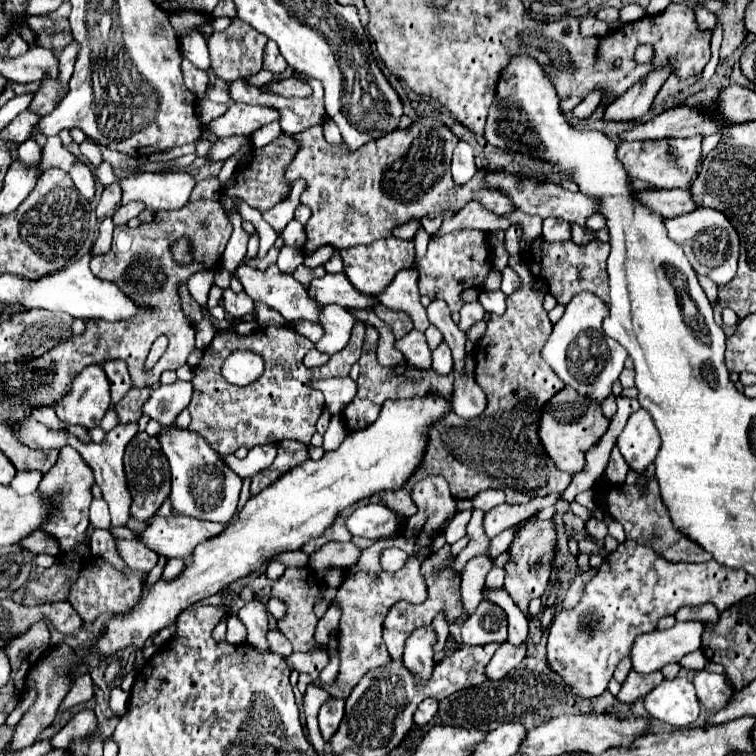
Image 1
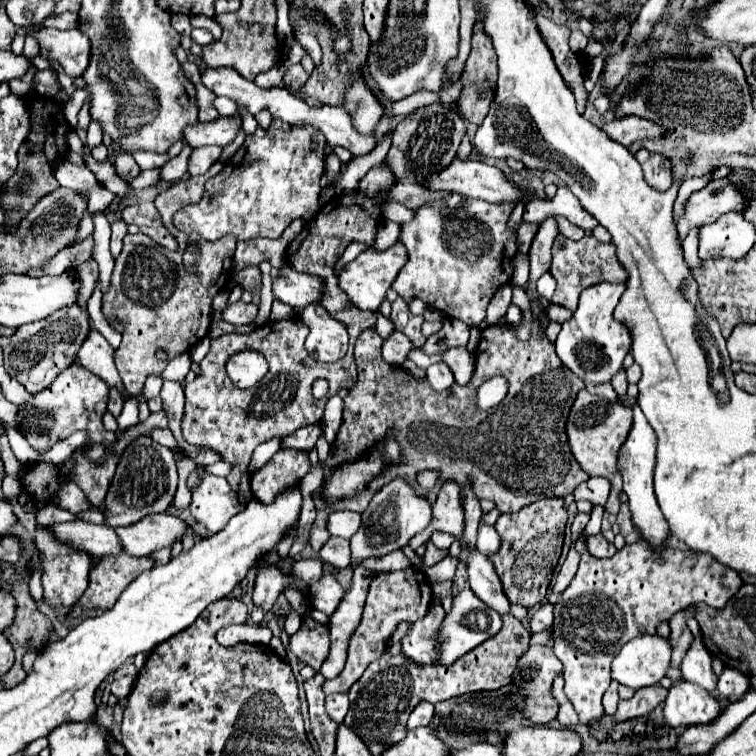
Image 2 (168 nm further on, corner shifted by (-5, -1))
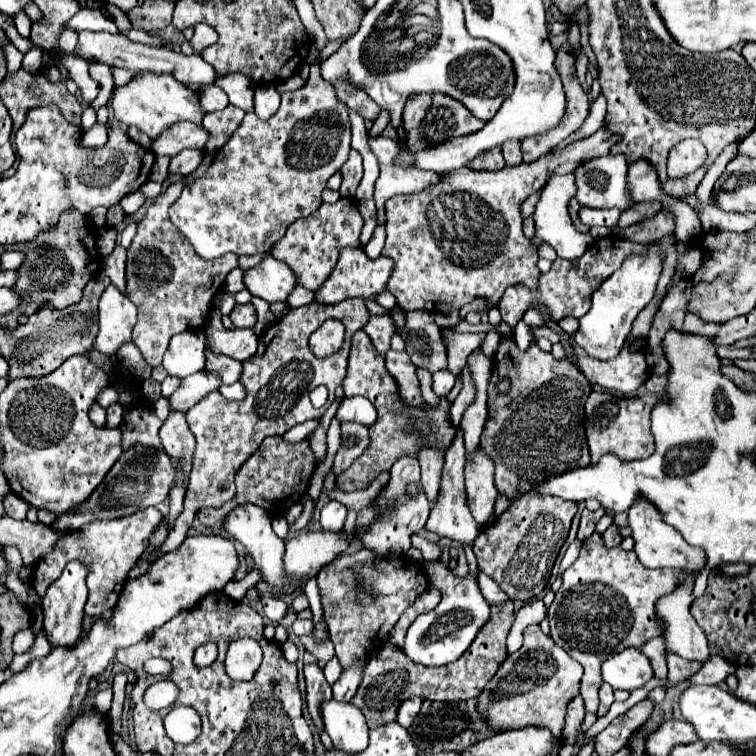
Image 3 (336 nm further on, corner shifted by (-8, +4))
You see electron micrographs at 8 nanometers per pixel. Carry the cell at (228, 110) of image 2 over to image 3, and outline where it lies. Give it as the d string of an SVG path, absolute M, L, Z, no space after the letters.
M212 84L212 86L206 86L200 90L200 104L202 104L202 108L206 108L206 112L224 110L228 106L228 96L220 86Z

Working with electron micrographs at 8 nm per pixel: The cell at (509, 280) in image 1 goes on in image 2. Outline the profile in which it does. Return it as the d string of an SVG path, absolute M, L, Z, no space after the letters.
M503 285L499 289L499 293L495 293L495 297L491 299L491 305L487 307L485 320L489 325L493 325L499 317L503 317L503 313L507 311L507 307L511 305L511 287Z

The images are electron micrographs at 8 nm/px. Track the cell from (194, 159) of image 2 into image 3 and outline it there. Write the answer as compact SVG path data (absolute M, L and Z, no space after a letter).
M198 148L182 150L178 156L172 158L172 162L170 162L170 172L172 172L172 174L188 176L188 174L192 174L192 172L200 166L202 158L204 158L204 152L198 150Z

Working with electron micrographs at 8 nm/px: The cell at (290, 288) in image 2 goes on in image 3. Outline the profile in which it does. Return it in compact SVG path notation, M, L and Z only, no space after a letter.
M266 256L258 266L244 272L244 282L250 294L266 302L284 302L298 286L298 276L284 262Z

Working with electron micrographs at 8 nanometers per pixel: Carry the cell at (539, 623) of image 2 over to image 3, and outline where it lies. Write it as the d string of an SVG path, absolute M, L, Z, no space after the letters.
M534 624L524 630L522 648L512 652L502 662L490 684L486 684L478 696L478 710L494 728L512 730L524 726L546 726L560 742L566 704L578 694L580 678L582 666L558 648L550 636L544 636L540 626Z

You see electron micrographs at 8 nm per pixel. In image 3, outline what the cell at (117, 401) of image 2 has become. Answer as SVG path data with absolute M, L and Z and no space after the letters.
M114 402L114 404L110 404L110 406L106 408L106 412L108 412L108 422L106 422L106 426L108 426L108 428L120 426L120 422L122 422L122 406L120 406L118 402Z

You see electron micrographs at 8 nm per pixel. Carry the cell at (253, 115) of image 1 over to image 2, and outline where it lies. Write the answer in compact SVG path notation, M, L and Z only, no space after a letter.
M239 115L235 117L219 117L217 121L209 123L195 123L183 131L183 143L189 147L203 147L203 145L227 145L235 139L235 133L241 129Z

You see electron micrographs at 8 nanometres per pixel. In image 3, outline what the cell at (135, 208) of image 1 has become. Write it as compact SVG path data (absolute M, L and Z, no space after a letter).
M116 244L112 254L104 258L104 264L102 264L102 272L114 282L114 286L120 288L120 292L124 292L124 286L126 286L126 280L124 280L124 264L126 264L126 250Z

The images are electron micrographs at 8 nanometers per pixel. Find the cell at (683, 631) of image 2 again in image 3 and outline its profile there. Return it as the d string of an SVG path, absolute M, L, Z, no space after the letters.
M669 653L666 658L668 667L667 679L672 684L678 684L686 678L690 678L694 672L698 672L702 667L702 664L696 661L686 661L684 658L680 658L675 654Z

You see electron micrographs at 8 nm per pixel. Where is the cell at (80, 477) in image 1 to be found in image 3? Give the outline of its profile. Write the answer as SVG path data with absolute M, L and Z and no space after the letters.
M78 560L68 562L62 576L52 582L44 594L44 628L48 632L48 640L52 646L68 646L76 644L78 636L82 636L82 616L84 616L84 604L88 598L88 586L86 586L86 566Z

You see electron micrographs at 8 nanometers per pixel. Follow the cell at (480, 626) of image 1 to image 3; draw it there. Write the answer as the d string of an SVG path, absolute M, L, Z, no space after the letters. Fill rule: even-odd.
M464 548L464 552L466 552L468 564L470 564L470 572L464 578L454 576L442 560L426 566L428 580L434 588L438 588L442 592L442 600L432 612L418 616L406 632L406 642L404 642L402 650L410 656L410 660L414 660L418 664L444 666L444 664L458 660L468 650L468 646L472 644L476 634L482 630L482 626L490 620L490 604L486 602L486 598L482 596L482 590L478 586L480 570L476 564L476 556L474 556L472 548ZM458 620L466 620L466 624L458 626L456 624Z

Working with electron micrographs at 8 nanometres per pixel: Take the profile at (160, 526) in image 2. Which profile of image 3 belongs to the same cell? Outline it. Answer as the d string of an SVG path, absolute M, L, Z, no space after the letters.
M146 508L142 512L136 512L134 516L124 516L124 518L116 518L116 520L98 520L92 524L86 524L78 532L58 540L54 552L42 556L42 560L36 562L36 568L32 574L32 586L36 588L36 592L40 596L44 596L48 584L52 584L60 576L66 562L80 560L90 570L88 572L90 596L86 602L86 614L94 616L94 618L106 616L118 602L118 596L126 582L126 572L130 572L130 568L136 564L136 560L148 548L150 536L156 532L156 528L160 526L162 520L164 520L164 516L158 512L158 508Z

